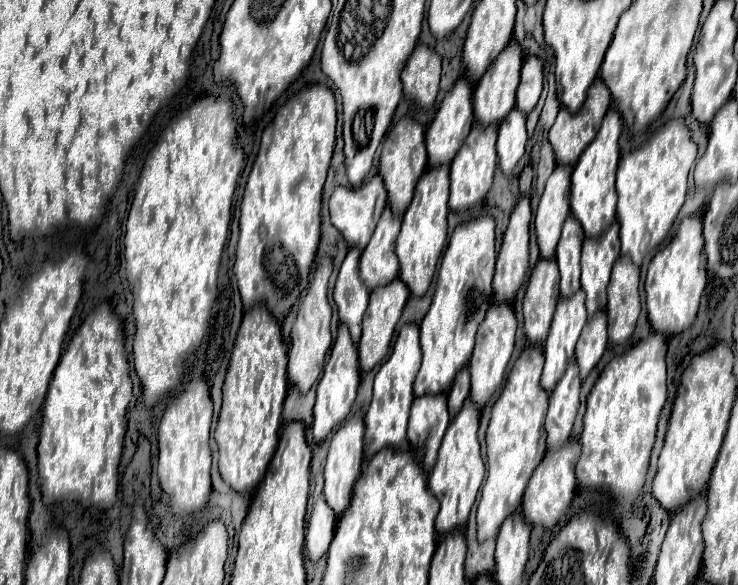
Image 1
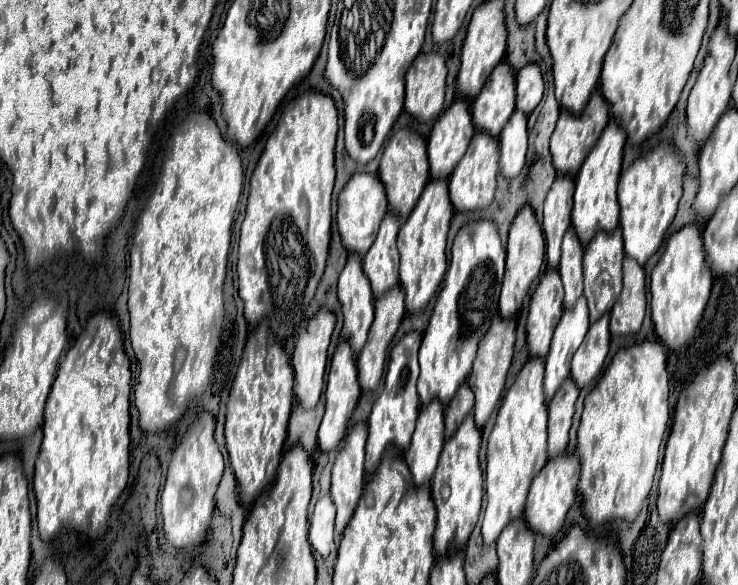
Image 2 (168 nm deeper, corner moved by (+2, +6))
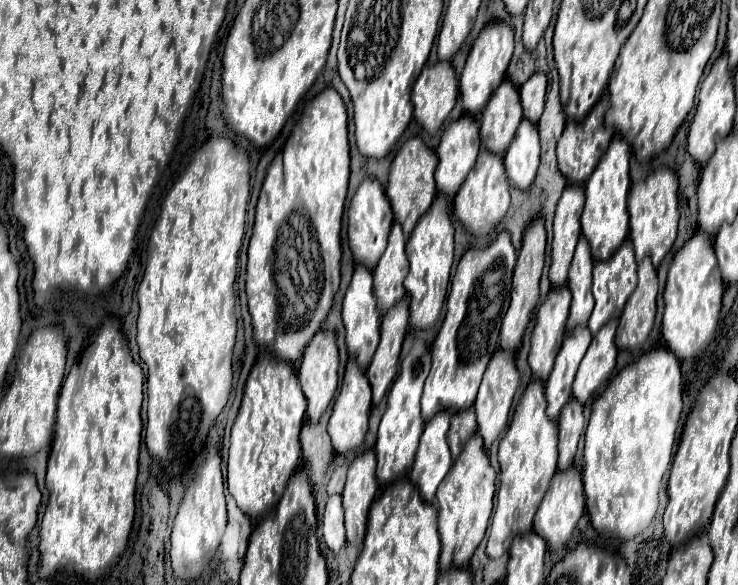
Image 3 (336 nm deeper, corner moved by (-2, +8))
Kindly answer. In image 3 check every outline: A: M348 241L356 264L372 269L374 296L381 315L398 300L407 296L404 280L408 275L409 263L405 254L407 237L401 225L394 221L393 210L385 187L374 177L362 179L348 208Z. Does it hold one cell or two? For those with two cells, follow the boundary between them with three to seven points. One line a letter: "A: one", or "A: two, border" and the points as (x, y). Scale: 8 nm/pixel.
A: two, border (393, 220), (388, 232), (386, 245), (374, 264), (373, 269)

